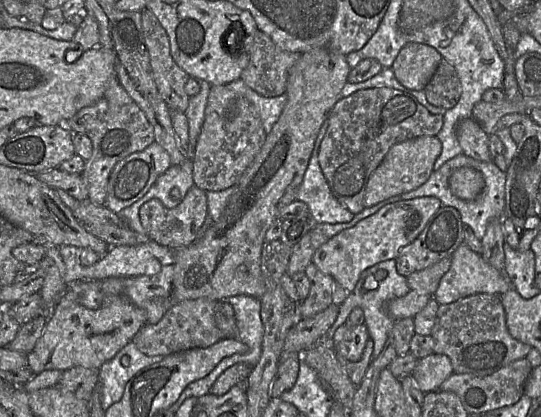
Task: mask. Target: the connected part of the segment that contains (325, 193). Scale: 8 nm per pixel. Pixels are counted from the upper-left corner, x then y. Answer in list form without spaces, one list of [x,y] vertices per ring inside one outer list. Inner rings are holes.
[[[326,119],[315,140],[307,169],[296,193],[296,200],[307,204],[313,223],[346,223],[353,219],[354,214],[333,196],[318,161],[319,146],[327,127]]]

